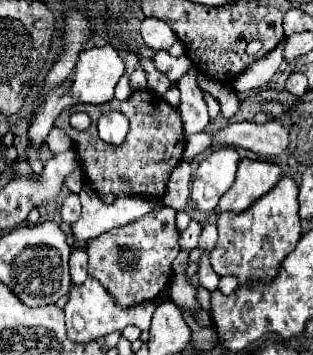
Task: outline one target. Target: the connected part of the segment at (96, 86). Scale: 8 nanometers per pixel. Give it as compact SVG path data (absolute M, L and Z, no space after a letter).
M105 45L105 47L93 47L93 49L87 49L83 51L83 55L79 55L79 65L75 65L75 73L69 81L65 81L65 85L61 85L55 93L49 93L47 95L47 101L43 103L43 107L37 111L35 115L35 121L31 123L29 131L27 131L27 137L29 137L29 165L33 169L35 175L39 175L43 171L43 163L39 159L39 147L45 143L51 127L53 127L53 121L55 117L65 109L65 107L71 107L71 105L77 105L77 103L107 103L113 99L113 93L115 93L115 85L117 81L121 79L121 75L125 73L125 63L123 59L119 57L119 53L111 47L111 45Z

